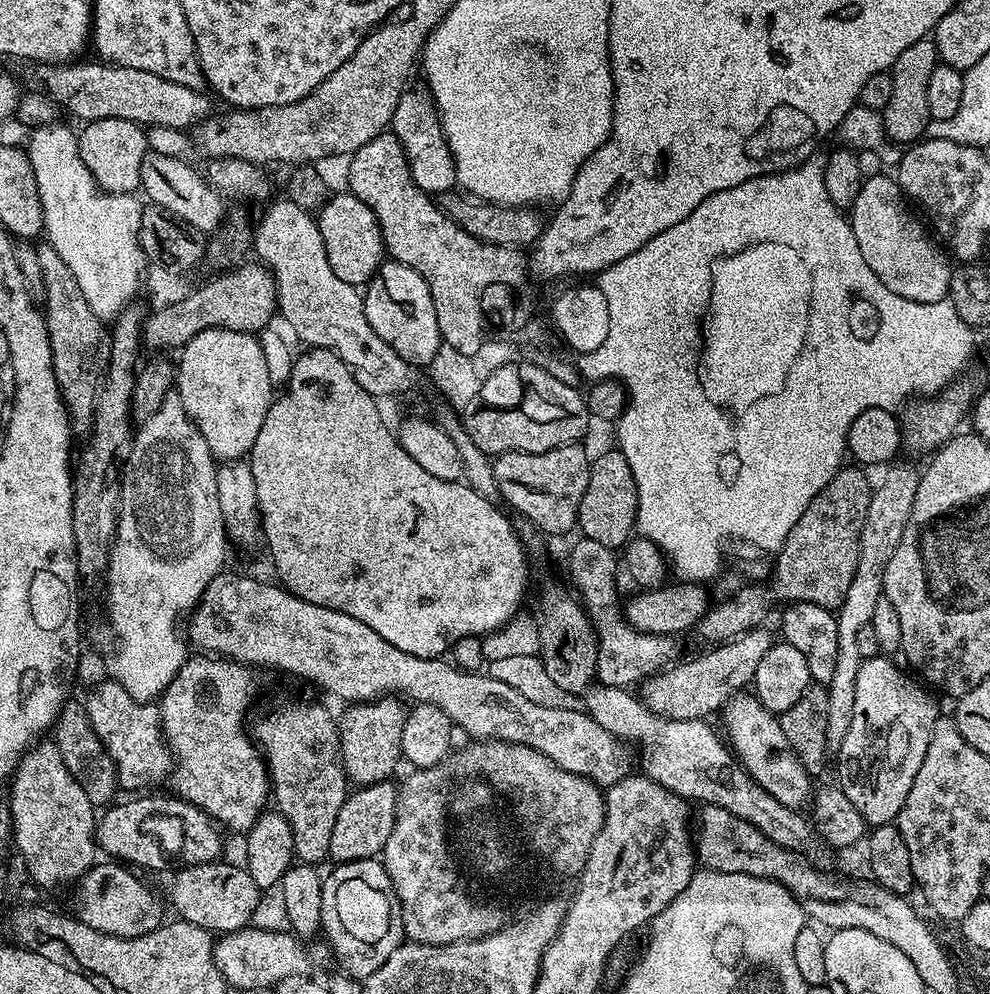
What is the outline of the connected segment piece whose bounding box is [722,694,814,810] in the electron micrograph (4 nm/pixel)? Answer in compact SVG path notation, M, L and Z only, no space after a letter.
M736 694L724 705L723 716L724 724L728 727L727 739L730 741L730 748L741 766L752 775L754 782L758 782L758 786L762 786L766 794L778 798L782 806L803 809L803 804L808 799L809 803L814 796L813 777L794 754L790 742L786 742L786 734L782 734L779 715L766 710L766 706L762 706L762 702L756 699L755 695Z

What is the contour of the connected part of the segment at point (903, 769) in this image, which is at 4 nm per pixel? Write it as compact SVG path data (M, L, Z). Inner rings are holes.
M881 654L861 663L854 686L854 718L850 718L850 730L846 730L846 738L842 738L842 746L838 749L838 787L846 794L846 798L850 798L850 802L854 802L854 806L858 806L858 814L862 814L868 826L893 823L900 815L906 794L910 794L910 786L914 786L914 774L918 774L922 758L926 758L926 750L938 719L936 704L928 697L929 689L919 679L911 680L892 660L895 659Z

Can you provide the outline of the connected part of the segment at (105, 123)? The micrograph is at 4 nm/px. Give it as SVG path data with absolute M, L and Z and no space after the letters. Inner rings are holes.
M102 118L83 125L79 129L80 157L86 162L97 186L103 192L123 196L135 193L140 188L142 162L148 155L148 133L143 127L122 118Z

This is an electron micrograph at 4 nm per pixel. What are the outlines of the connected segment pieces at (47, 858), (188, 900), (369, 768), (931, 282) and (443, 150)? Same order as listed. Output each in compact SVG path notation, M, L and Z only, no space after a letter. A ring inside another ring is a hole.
M55 743L43 744L35 749L36 764L21 763L10 780L14 848L15 851L16 848L20 851L20 856L38 887L60 888L63 884L75 885L80 877L86 875L93 864L97 863L98 845L94 831L97 817L94 815L94 806L90 798L86 798L86 790L82 790L82 786L74 782L70 770L66 770L66 762L62 762L62 754Z
M213 862L179 869L172 884L175 915L213 934L237 932L239 928L249 927L262 897L261 888L254 884L244 866L224 863Z
M381 696L378 700L366 700L353 703L338 720L340 730L340 762L344 765L344 774L356 786L377 784L389 779L396 768L396 763L401 763L400 743L406 715L406 704L403 699L395 696Z
M865 179L850 209L852 236L858 238L866 266L882 278L882 286L886 286L886 290L894 290L894 294L902 294L902 298L910 298L914 302L945 299L954 271L953 265L948 265L945 249L933 239L927 227L924 229L920 225L921 217L908 209L909 201L895 179L884 179Z
M405 90L401 94L398 106L394 110L390 132L402 146L406 154L406 162L410 166L410 174L422 191L429 194L443 194L457 187L452 151L447 138L444 137L440 118L436 114L436 106L427 91Z

